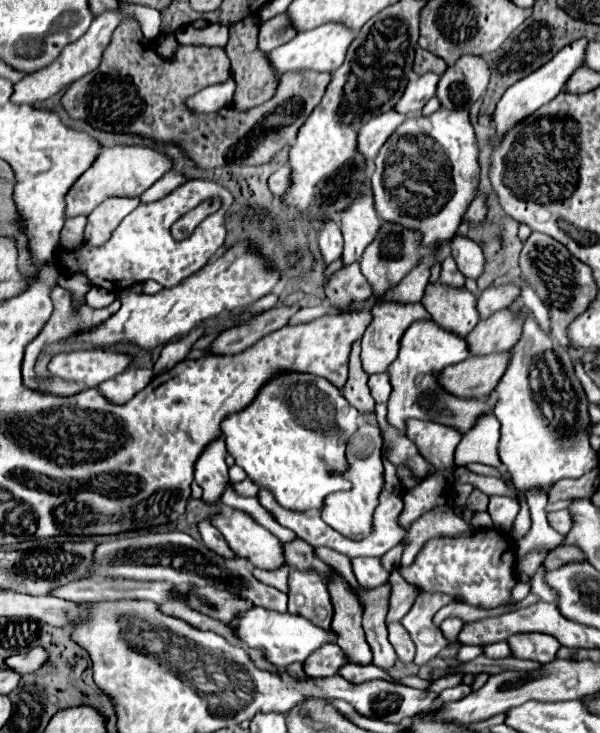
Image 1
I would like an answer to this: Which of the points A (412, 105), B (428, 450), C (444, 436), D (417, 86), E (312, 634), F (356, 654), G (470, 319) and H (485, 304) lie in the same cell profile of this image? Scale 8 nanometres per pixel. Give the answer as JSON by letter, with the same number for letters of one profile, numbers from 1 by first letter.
{"A":1,"B":2,"C":2,"D":1,"E":3,"F":4,"G":5,"H":6}

